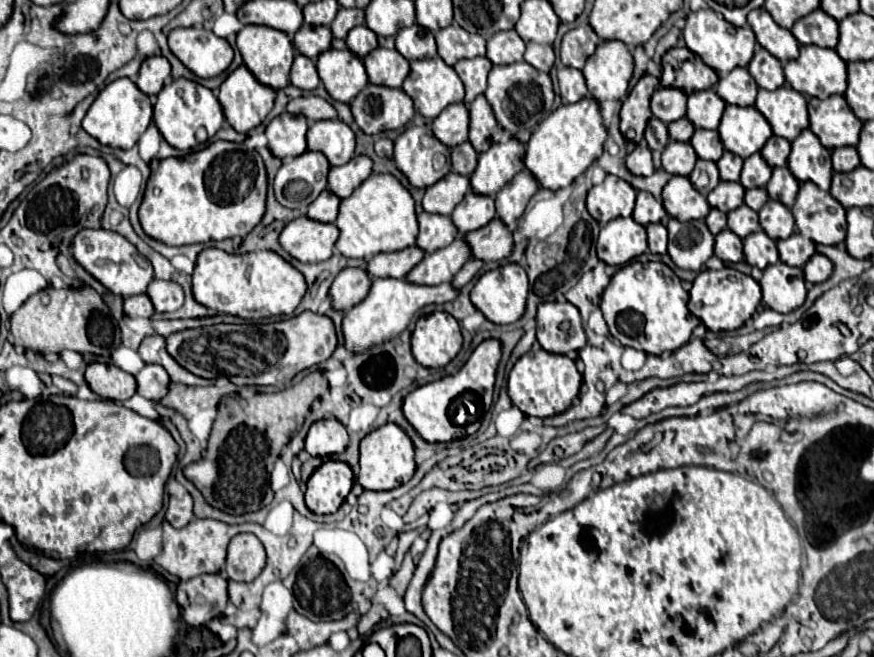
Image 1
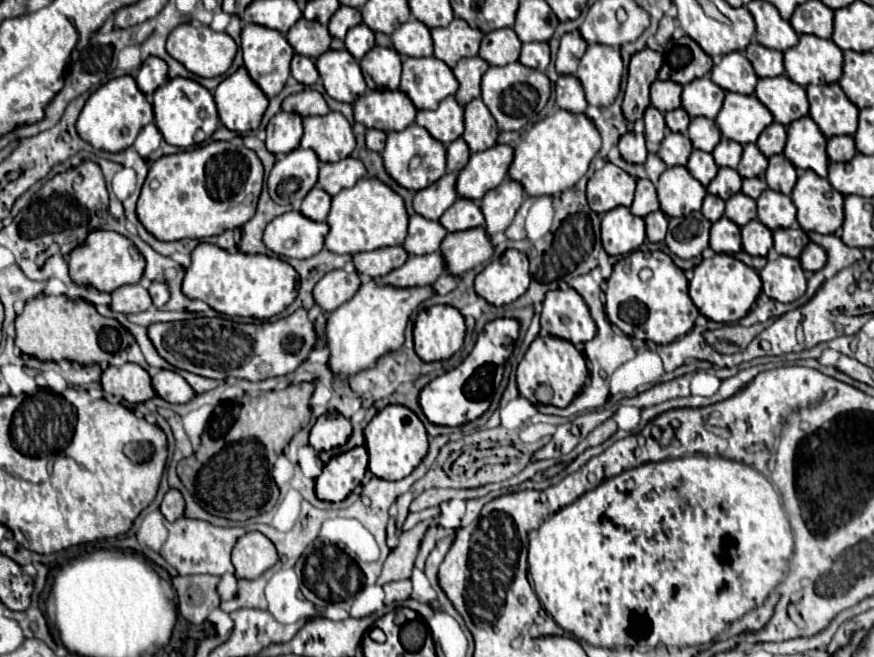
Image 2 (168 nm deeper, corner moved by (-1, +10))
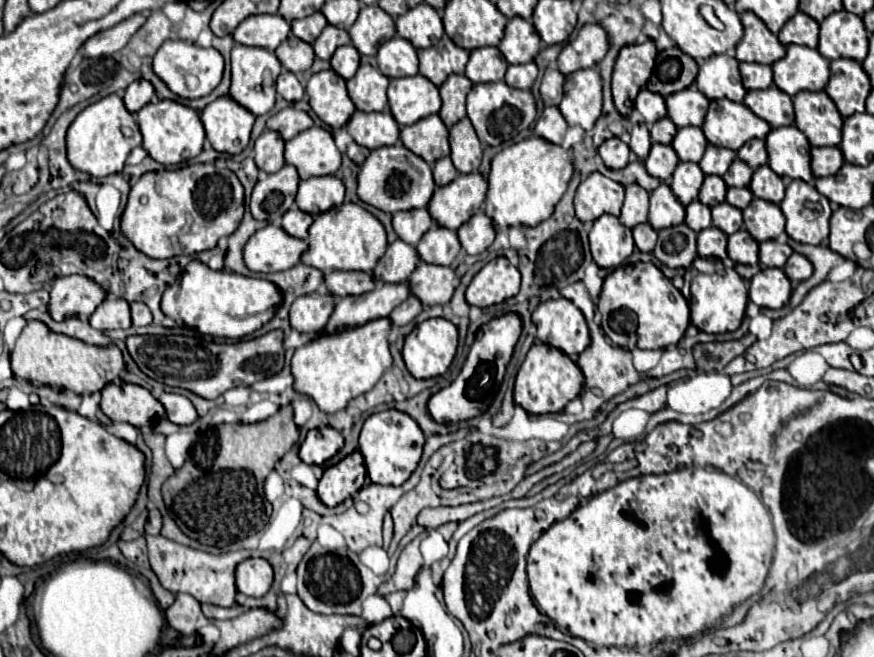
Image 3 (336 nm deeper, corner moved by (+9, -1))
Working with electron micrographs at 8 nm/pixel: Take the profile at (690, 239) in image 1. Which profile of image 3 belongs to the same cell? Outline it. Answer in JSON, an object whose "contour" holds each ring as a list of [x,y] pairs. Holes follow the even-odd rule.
{"contour":[[[687,224],[659,230],[653,254],[669,268],[689,268],[697,258],[697,234]]]}

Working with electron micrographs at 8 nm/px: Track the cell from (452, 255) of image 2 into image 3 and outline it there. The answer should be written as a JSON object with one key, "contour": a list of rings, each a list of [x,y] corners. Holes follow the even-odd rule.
{"contour":[[[421,262],[409,278],[411,292],[419,296],[423,304],[447,304],[461,284],[461,278],[453,266],[435,266]]]}

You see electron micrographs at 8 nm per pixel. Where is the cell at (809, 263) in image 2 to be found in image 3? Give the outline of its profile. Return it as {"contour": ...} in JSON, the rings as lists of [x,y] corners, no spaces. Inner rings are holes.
{"contour":[[[793,254],[787,264],[785,264],[785,274],[789,280],[797,280],[797,282],[803,282],[807,278],[811,278],[813,274],[813,264],[803,256],[803,254]]]}

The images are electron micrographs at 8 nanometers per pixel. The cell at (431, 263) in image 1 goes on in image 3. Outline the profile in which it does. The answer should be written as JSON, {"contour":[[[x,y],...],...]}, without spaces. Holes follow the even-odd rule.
{"contour":[[[381,282],[375,290],[359,296],[345,296],[337,302],[335,312],[331,314],[325,330],[335,332],[345,326],[365,324],[369,320],[389,316],[393,308],[397,308],[403,300],[411,296],[409,282]]]}

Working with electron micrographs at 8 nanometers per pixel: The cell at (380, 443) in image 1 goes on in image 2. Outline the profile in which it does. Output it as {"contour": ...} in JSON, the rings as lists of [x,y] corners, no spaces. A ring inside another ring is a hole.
{"contour":[[[401,405],[383,407],[365,429],[365,447],[369,451],[369,471],[375,477],[397,481],[407,477],[427,455],[427,431],[423,421]]]}

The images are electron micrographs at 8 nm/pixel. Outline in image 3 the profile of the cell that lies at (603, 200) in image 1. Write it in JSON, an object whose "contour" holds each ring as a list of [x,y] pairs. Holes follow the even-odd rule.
{"contour":[[[593,172],[575,192],[575,214],[581,222],[595,222],[603,214],[619,217],[623,198],[625,188],[619,182]]]}

